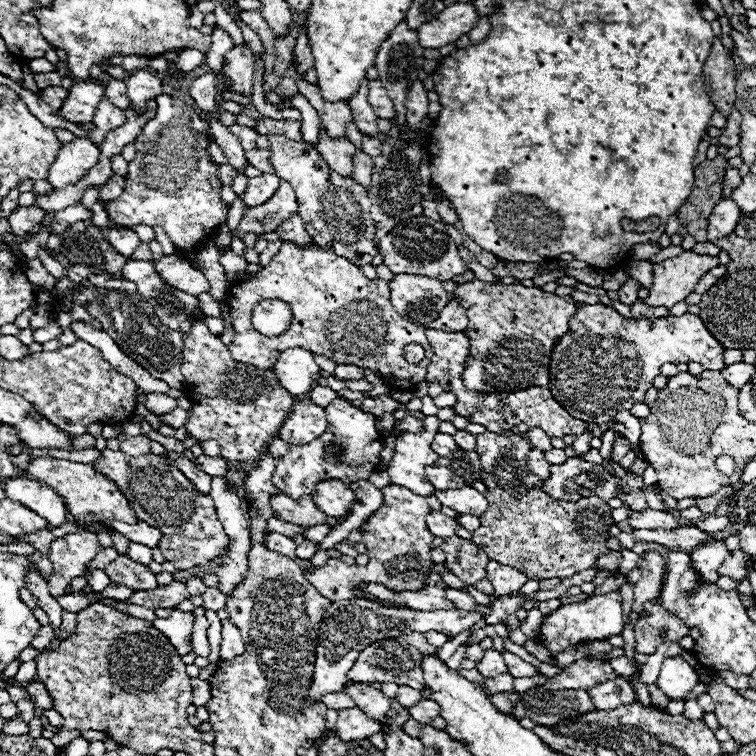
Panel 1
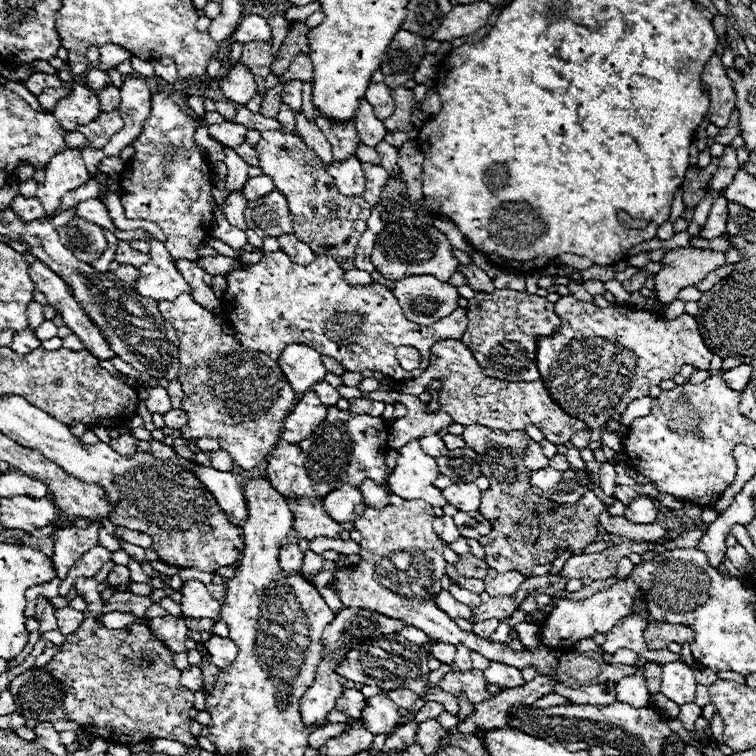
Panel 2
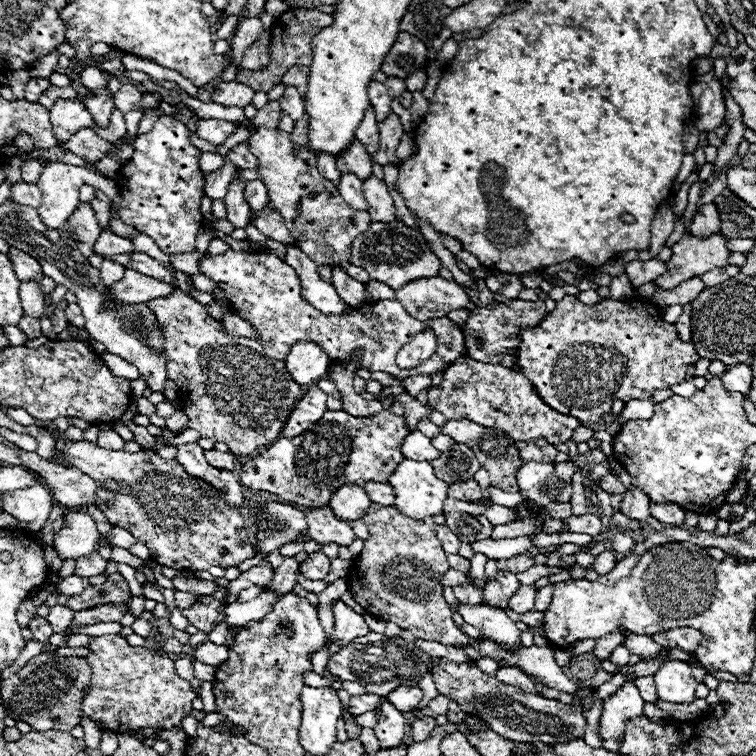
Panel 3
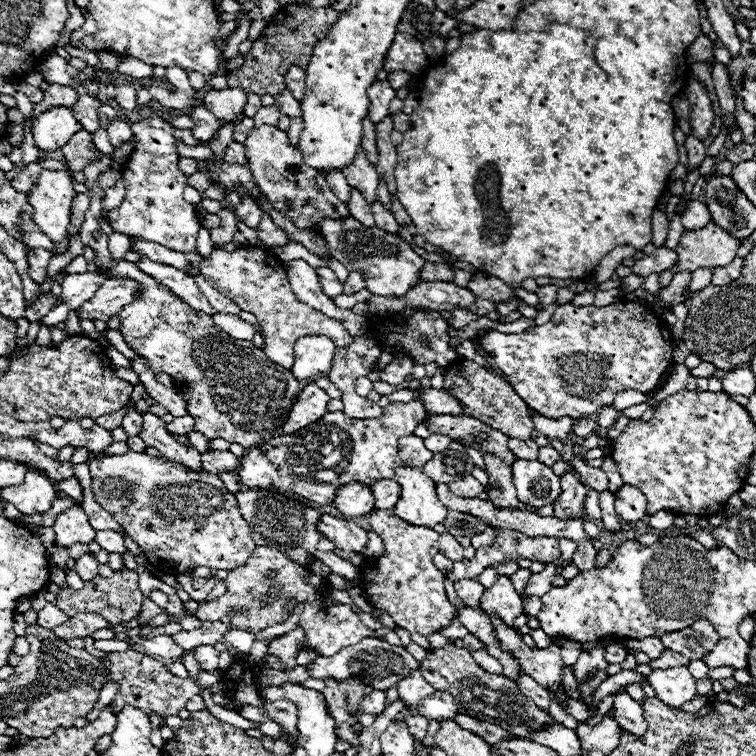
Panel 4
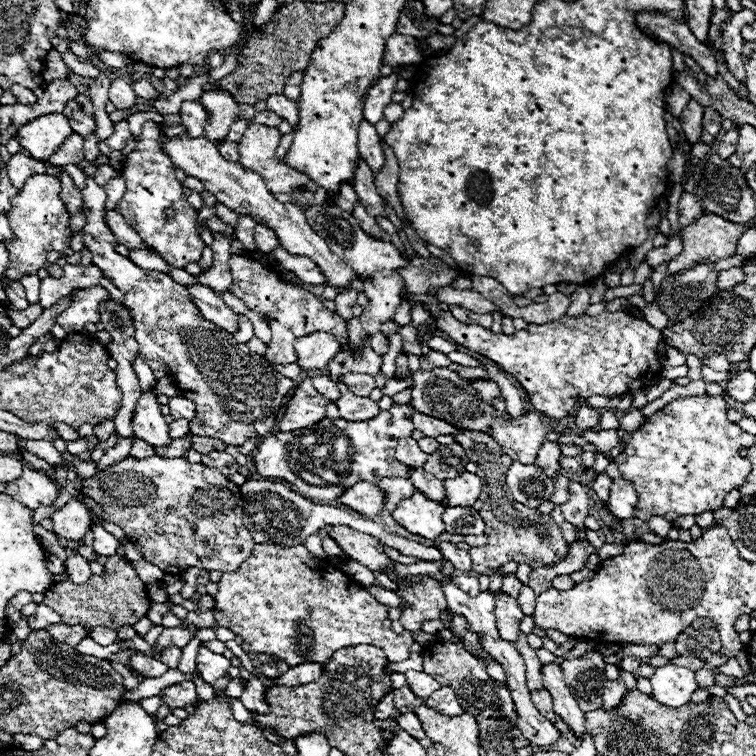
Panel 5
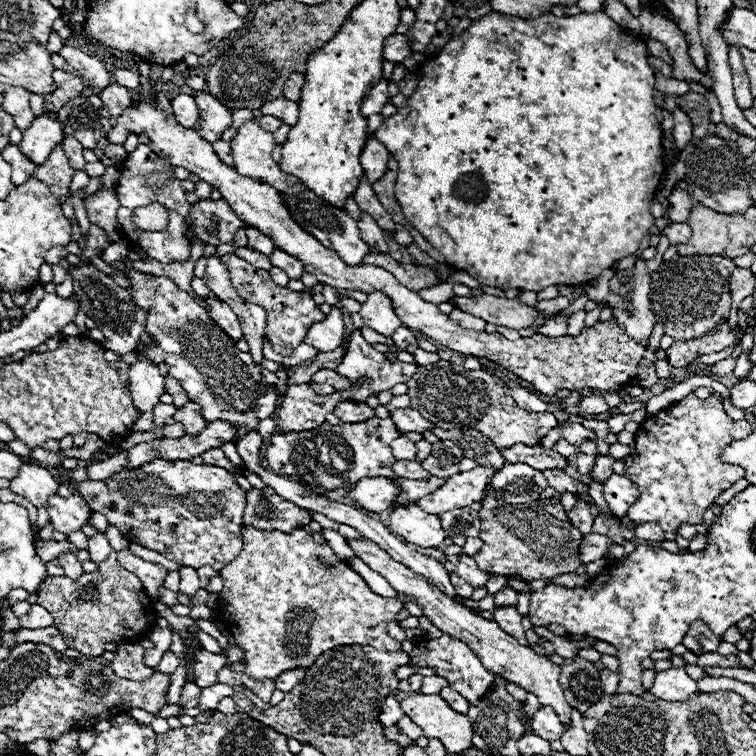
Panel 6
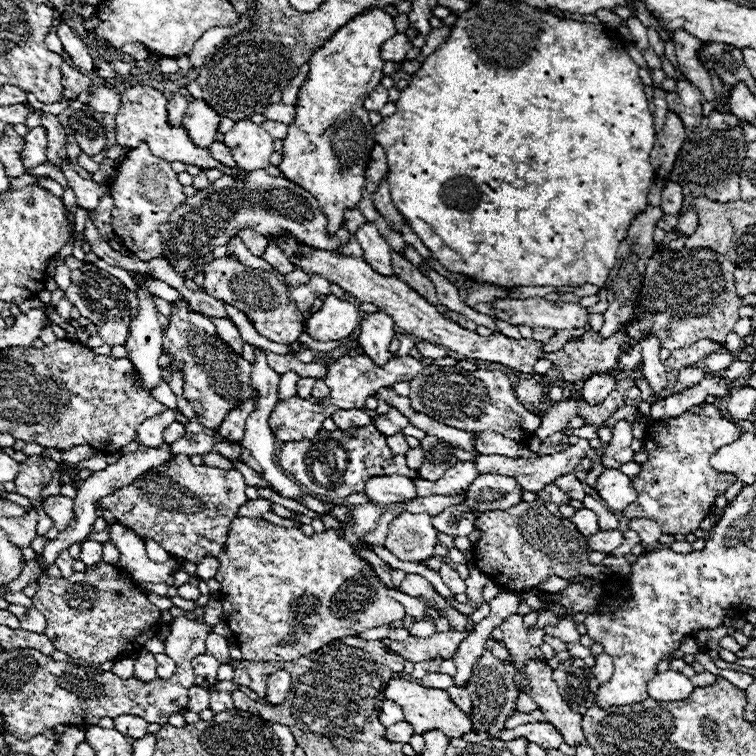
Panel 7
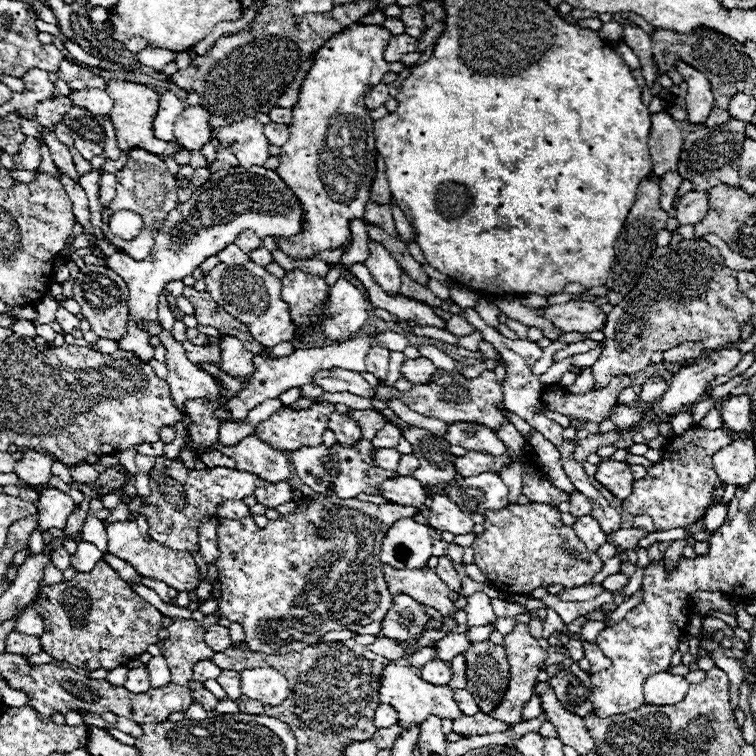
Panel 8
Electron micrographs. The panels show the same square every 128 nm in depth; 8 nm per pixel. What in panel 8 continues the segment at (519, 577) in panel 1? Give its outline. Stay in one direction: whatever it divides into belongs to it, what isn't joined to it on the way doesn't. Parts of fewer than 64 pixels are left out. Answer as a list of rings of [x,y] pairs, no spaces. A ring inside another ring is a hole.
[[[516,624],[514,630],[510,634],[504,636],[504,650],[506,650],[506,656],[508,656],[508,664],[510,664],[510,688],[506,692],[506,696],[502,698],[502,704],[492,712],[492,718],[498,718],[498,720],[504,720],[508,724],[518,724],[518,722],[524,722],[522,718],[522,708],[524,704],[530,700],[532,696],[532,688],[534,688],[534,682],[536,682],[536,676],[546,660],[546,650],[538,646],[538,640],[530,636],[528,632],[528,624]]]

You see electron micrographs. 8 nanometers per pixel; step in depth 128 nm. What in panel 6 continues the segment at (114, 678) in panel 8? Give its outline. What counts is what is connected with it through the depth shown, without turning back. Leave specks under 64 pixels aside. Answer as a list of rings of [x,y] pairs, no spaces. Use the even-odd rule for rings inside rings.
[[[128,642],[122,644],[116,652],[116,658],[112,660],[110,668],[114,670],[116,676],[128,678],[128,680],[146,680],[150,678],[156,670],[148,668],[144,664],[144,648],[138,642]]]

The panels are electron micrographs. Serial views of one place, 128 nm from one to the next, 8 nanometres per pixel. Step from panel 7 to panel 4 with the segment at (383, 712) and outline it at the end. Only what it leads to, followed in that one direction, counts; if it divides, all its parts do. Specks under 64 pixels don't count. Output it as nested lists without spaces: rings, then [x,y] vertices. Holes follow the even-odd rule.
[[[374,690],[374,692],[370,692],[370,694],[366,694],[366,696],[362,698],[360,710],[366,712],[366,714],[374,714],[374,716],[376,716],[376,714],[380,714],[380,712],[384,710],[384,704],[386,704],[384,692]]]

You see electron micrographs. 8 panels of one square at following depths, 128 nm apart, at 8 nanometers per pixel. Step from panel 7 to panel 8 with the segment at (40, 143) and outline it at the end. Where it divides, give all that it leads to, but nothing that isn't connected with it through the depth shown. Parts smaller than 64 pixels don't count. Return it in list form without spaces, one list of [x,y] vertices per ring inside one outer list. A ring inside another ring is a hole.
[[[28,136],[22,144],[18,156],[14,156],[14,164],[18,170],[38,170],[40,166],[40,140],[34,136]]]

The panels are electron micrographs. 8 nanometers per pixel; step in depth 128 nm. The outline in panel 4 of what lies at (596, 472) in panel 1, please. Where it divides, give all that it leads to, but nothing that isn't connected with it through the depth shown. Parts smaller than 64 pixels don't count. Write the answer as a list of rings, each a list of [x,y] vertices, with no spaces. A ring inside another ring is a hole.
[[[516,460],[512,464],[512,482],[518,500],[536,508],[552,504],[560,494],[558,476],[538,460]]]

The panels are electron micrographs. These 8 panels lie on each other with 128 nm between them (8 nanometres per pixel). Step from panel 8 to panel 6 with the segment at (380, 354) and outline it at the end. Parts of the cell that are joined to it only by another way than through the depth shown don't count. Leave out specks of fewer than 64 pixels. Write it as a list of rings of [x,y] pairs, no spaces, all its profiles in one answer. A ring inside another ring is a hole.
[[[384,292],[368,294],[368,300],[360,308],[360,316],[362,324],[386,336],[392,336],[394,330],[403,325],[400,318],[394,314],[392,302]]]

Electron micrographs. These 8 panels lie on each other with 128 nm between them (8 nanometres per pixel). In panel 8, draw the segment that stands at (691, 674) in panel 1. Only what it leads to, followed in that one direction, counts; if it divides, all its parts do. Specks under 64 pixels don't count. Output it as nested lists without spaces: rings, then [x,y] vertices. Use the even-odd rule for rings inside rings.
[[[658,672],[646,678],[644,684],[644,700],[646,704],[676,704],[682,702],[690,684],[684,676],[676,676],[670,672]]]

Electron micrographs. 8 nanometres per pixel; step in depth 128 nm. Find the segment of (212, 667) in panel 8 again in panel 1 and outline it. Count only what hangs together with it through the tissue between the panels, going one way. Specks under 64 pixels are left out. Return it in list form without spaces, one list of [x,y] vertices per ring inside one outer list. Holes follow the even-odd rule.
[[[224,620],[222,622],[222,646],[220,646],[220,658],[226,660],[230,656],[238,656],[244,652],[244,644],[242,644],[242,638],[240,638],[240,632],[238,628],[230,622],[230,620]]]

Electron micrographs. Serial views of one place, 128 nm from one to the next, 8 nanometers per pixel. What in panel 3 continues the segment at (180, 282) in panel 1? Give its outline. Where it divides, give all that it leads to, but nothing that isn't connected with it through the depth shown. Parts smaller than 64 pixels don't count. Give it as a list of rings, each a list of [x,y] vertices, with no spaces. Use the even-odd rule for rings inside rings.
[[[110,210],[110,229],[114,234],[121,237],[135,237],[140,234],[138,230],[130,226],[126,226],[121,220],[117,219],[117,214],[115,210]],[[130,268],[126,270],[124,280],[112,284],[112,294],[126,304],[146,302],[146,300],[154,300],[154,298],[166,298],[174,290],[176,290],[174,284],[166,284],[158,278],[144,276],[140,272],[130,270]]]

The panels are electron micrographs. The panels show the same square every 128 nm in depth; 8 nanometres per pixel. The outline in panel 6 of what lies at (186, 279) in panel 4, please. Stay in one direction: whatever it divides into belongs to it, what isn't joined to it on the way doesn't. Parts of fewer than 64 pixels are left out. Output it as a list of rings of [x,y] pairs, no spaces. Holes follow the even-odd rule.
[[[210,296],[210,298],[204,298],[204,302],[208,304],[208,316],[232,338],[232,340],[238,340],[242,336],[242,326],[236,318],[236,314],[232,312],[232,308],[224,302],[220,302],[218,298]]]

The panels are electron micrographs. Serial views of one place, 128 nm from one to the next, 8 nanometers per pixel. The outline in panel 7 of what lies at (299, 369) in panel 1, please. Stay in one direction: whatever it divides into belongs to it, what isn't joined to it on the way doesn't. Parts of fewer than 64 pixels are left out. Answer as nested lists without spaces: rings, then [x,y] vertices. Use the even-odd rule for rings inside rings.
[[[328,296],[320,312],[306,320],[306,332],[310,338],[318,342],[332,342],[348,338],[360,324],[362,314],[360,310],[348,302],[338,300],[336,296]]]

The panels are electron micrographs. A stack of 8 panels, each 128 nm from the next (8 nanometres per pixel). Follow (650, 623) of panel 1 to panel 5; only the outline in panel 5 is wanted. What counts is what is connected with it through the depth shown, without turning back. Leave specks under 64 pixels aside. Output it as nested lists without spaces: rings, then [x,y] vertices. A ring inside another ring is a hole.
[[[710,618],[694,620],[694,624],[686,626],[682,634],[674,640],[674,648],[680,656],[692,656],[706,660],[720,650],[720,636],[716,624]]]

